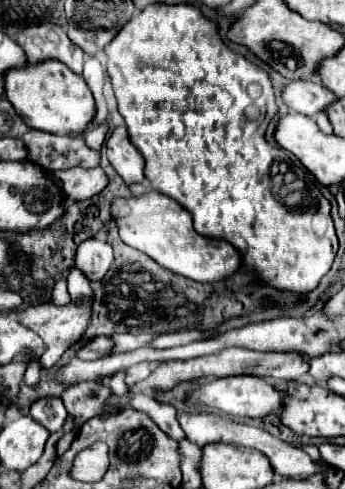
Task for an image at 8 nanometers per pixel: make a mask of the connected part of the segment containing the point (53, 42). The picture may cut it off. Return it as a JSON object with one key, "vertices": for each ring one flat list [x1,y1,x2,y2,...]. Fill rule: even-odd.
{"vertices":[[29,26,19,32,17,42,25,50,29,64,39,64,41,60,61,60,77,74,83,70,85,54,65,36,61,26]]}

